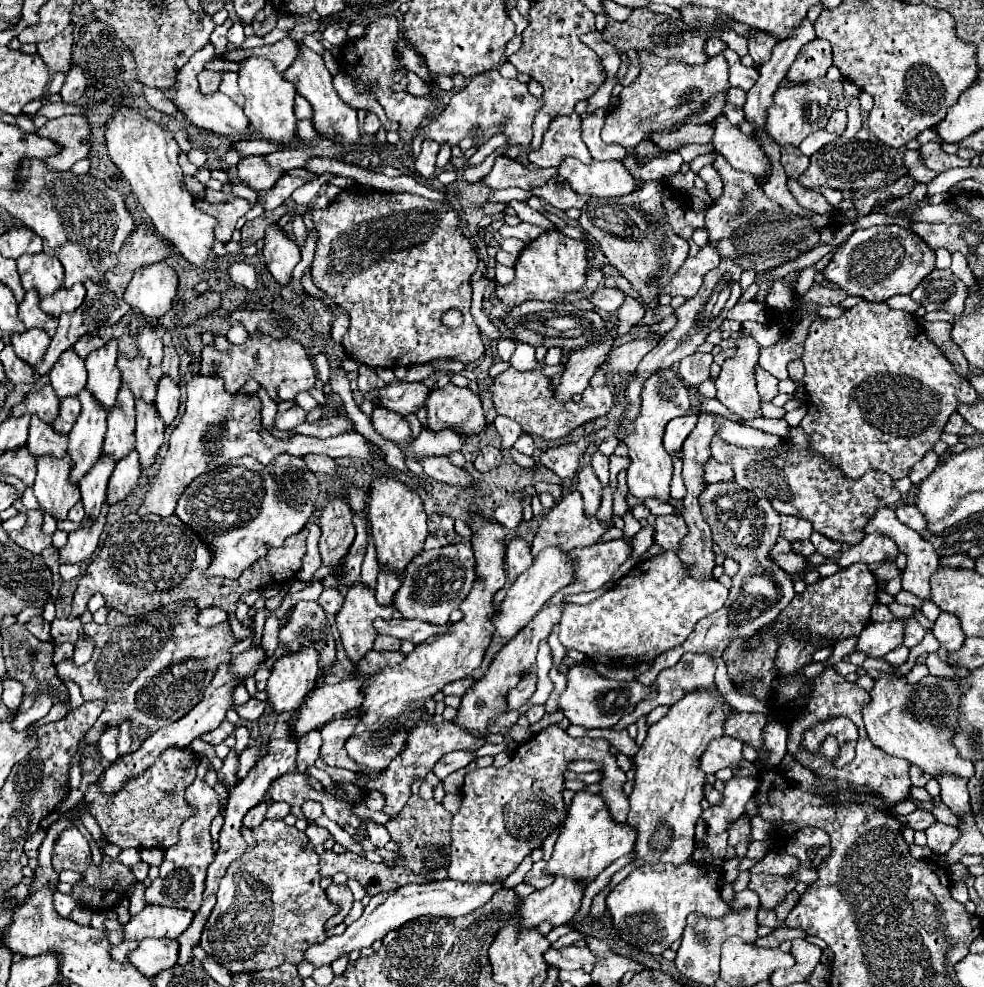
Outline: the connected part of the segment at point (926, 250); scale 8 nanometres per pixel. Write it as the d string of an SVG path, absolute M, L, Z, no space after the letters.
M879 225L857 229L837 249L831 263L823 269L823 275L847 295L857 295L871 303L883 303L893 295L911 293L933 269L935 253L917 233L911 233L911 229L903 229L899 225Z

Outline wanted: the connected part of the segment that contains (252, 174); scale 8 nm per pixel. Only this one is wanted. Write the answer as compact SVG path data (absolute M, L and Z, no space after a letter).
M245 155L237 165L239 177L255 191L269 191L277 179L283 175L281 169L271 169L265 165L263 155Z

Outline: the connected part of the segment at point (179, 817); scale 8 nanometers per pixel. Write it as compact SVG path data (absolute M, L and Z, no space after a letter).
M165 749L159 759L145 769L139 777L133 777L123 783L123 789L115 793L103 793L97 783L91 783L85 799L89 813L99 823L107 843L113 843L121 849L169 849L179 841L179 829L195 809L185 801L185 789L195 781L197 775L197 757L187 749Z

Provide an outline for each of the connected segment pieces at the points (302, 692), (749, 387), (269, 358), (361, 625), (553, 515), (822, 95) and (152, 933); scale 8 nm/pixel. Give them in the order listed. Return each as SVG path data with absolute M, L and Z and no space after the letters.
M315 647L287 653L271 669L267 679L269 703L277 713L295 709L315 687L319 677L319 653Z
M741 329L741 335L735 343L735 355L727 357L725 363L721 365L721 373L715 381L717 387L717 399L729 409L733 411L737 417L741 419L755 419L761 417L761 409L759 409L759 393L755 387L755 375L753 369L757 365L759 359L759 343L753 339L753 335L747 329Z
M253 333L249 339L241 345L231 345L227 351L217 351L215 345L205 345L203 347L203 361L201 361L201 373L203 375L213 375L213 365L217 369L217 375L225 381L225 389L235 394L251 378L255 379L267 393L269 397L277 403L282 401L293 401L297 393L309 391L315 387L317 373L311 363L311 359L305 353L305 347L291 337L283 339L273 339L267 337L265 333Z
M363 581L347 589L345 603L337 613L337 629L351 661L359 661L365 653L373 649L377 633L371 623L377 617L393 619L393 613L395 607L379 605L375 601L375 591L369 589Z
M571 491L567 493L549 513L547 517L543 519L535 539L533 539L533 545L531 545L531 553L533 557L537 557L539 551L543 551L547 545L559 545L561 549L575 549L575 547L589 547L593 543L597 543L603 533L609 529L609 525L601 523L597 517L587 517L583 513L583 497L579 491Z
M811 83L779 87L773 95L773 105L767 109L767 133L779 145L799 145L807 135L825 129L831 113L835 111L829 105L829 91L823 87L815 87Z
M145 905L145 909L133 915L125 923L125 939L143 941L147 937L169 937L177 939L193 921L191 911L177 907Z

